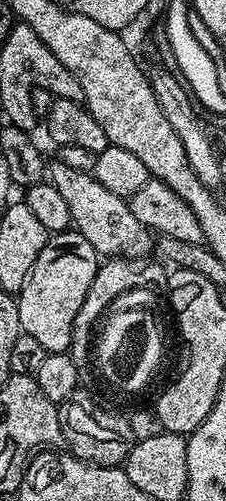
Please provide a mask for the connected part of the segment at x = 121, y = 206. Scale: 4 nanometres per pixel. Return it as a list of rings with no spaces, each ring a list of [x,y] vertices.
[[[53,159],[47,165],[47,180],[50,185],[55,187],[55,191],[63,194],[67,208],[71,211],[72,228],[81,233],[83,239],[87,239],[87,243],[91,243],[91,247],[95,247],[98,258],[108,259],[114,255],[120,255],[130,259],[145,259],[148,258],[149,252],[151,254],[154,252],[154,234],[143,223],[139,223],[139,219],[135,219],[135,215],[131,215],[128,200],[113,194],[112,191],[107,191],[107,187],[103,187],[103,183],[96,181],[92,173],[77,171],[72,167],[67,167],[67,164],[61,160]]]

